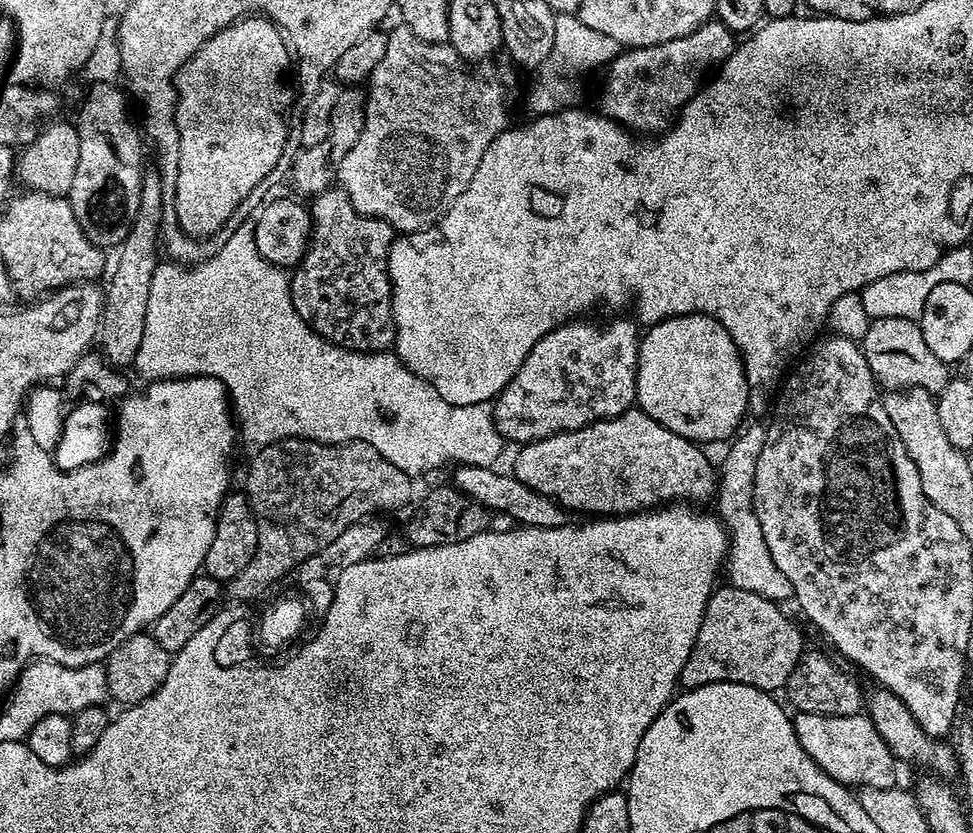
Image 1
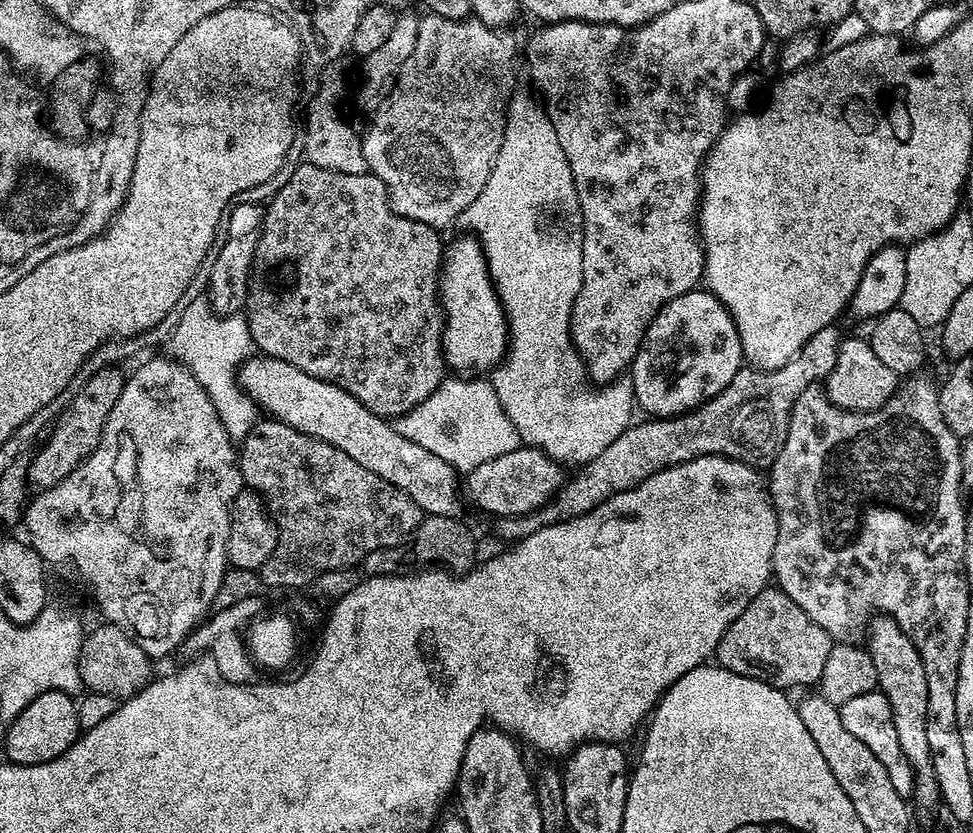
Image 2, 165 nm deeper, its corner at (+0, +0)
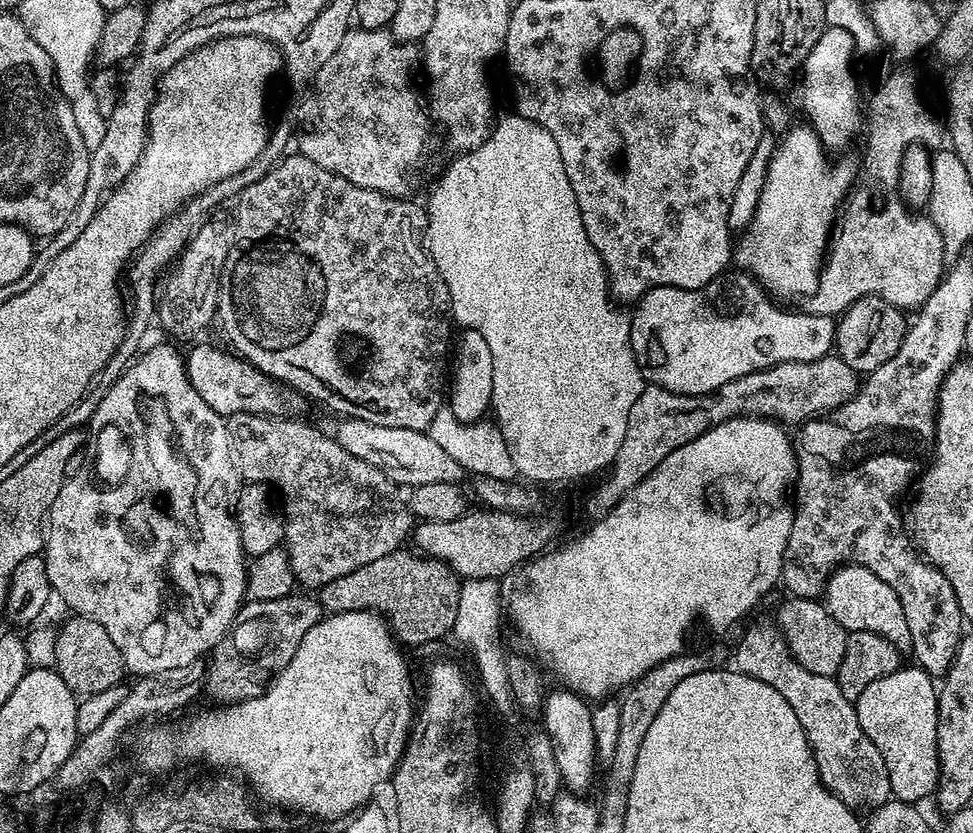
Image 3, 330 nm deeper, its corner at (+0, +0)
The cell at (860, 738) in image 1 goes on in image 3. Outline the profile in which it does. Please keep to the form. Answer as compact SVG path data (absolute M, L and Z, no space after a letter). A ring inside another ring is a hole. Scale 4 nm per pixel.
M901 666L896 671L870 682L866 690L854 703L858 714L858 726L866 730L866 738L878 746L878 754L882 754L882 762L886 762L886 770L890 774L892 795L897 800L905 800L907 804L916 804L933 795L940 777L940 759L938 758L938 688L933 677L919 666Z

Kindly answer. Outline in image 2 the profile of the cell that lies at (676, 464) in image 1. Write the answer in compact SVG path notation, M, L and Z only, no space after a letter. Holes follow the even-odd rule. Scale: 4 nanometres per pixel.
M521 446L502 454L502 458L482 462L482 466L467 473L462 488L467 499L472 499L482 511L489 512L492 518L503 518L537 512L555 496L565 479L565 469L542 450Z

